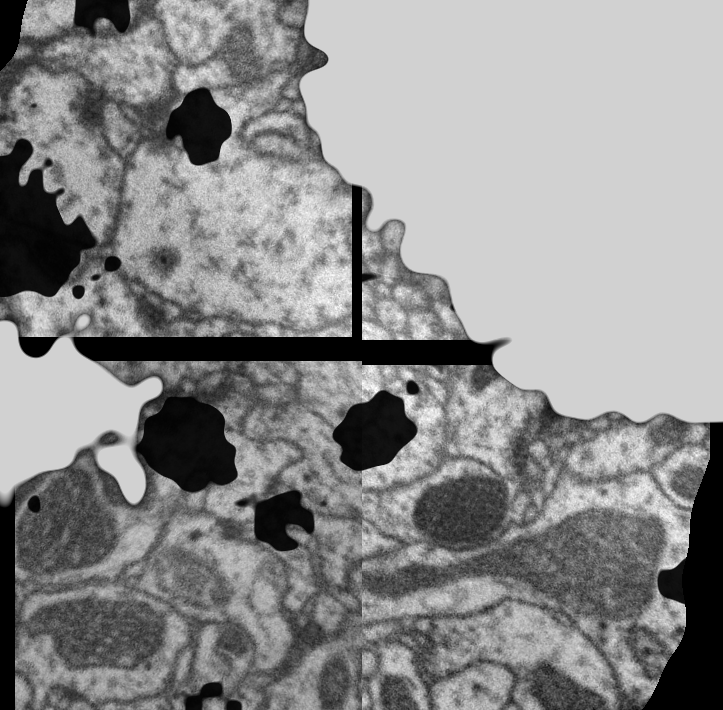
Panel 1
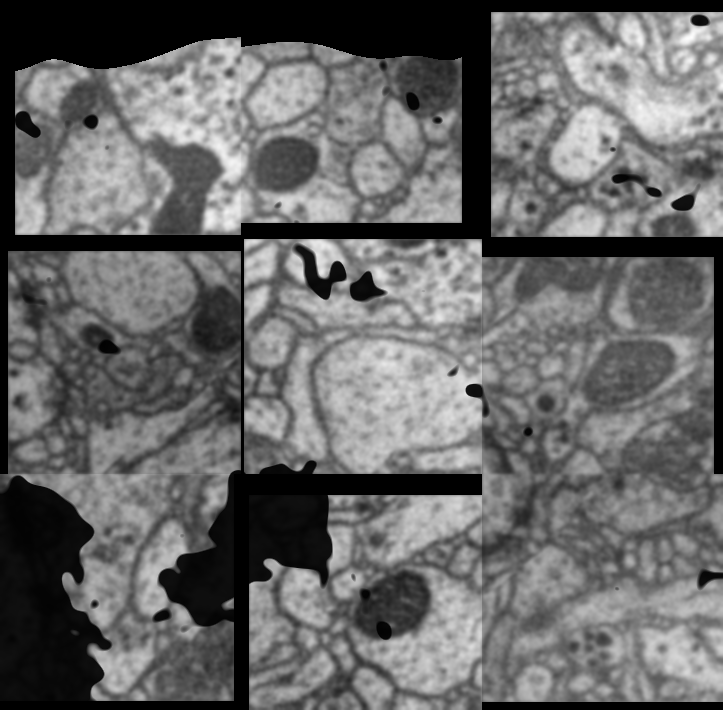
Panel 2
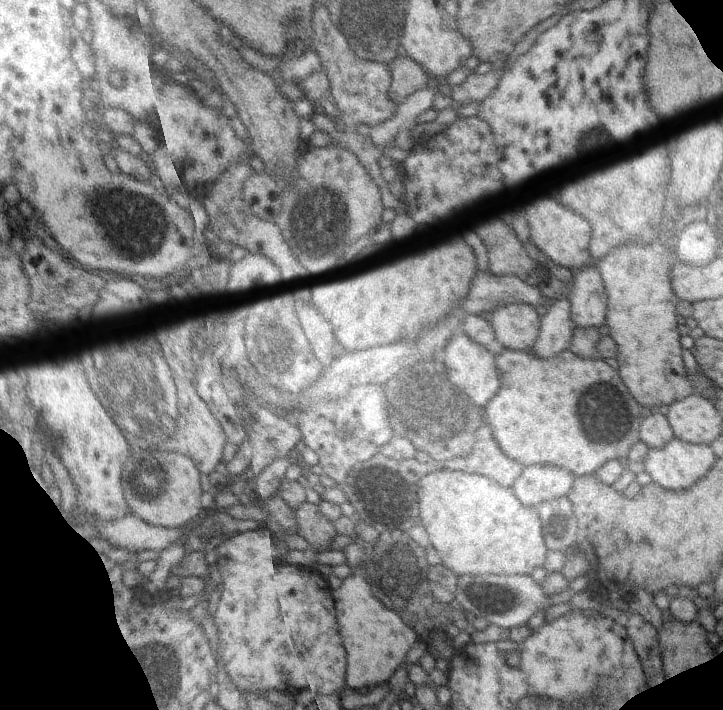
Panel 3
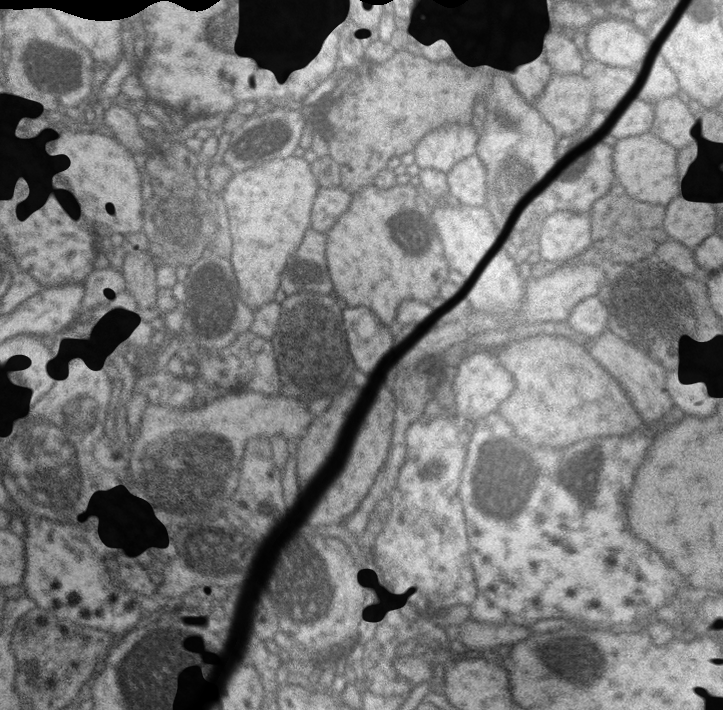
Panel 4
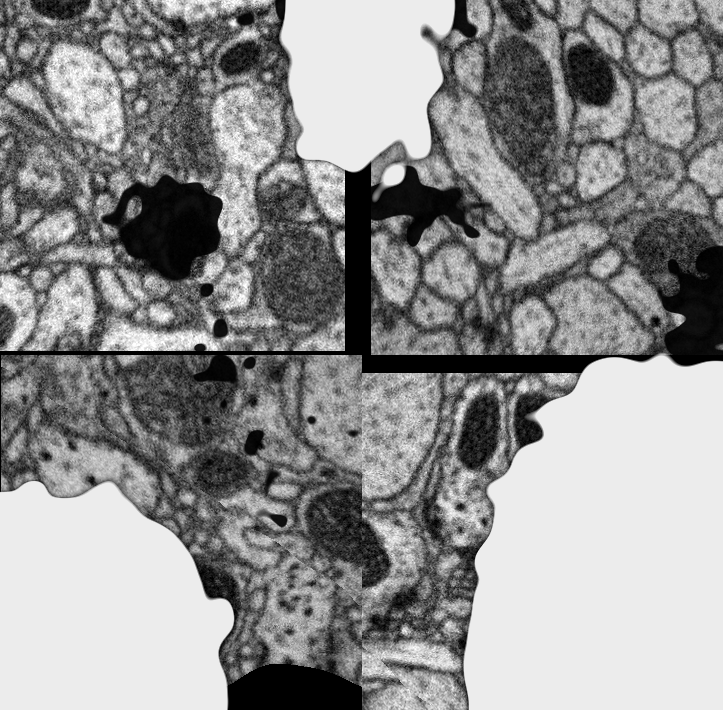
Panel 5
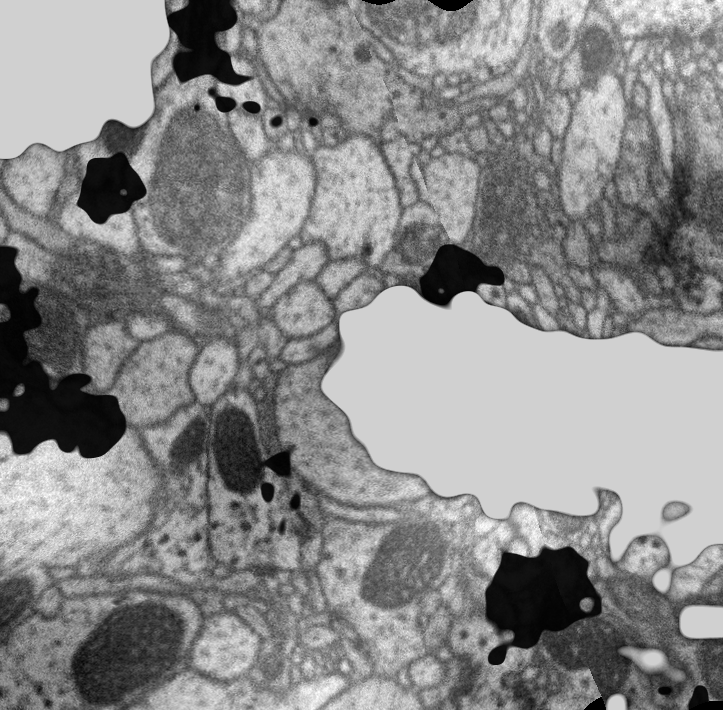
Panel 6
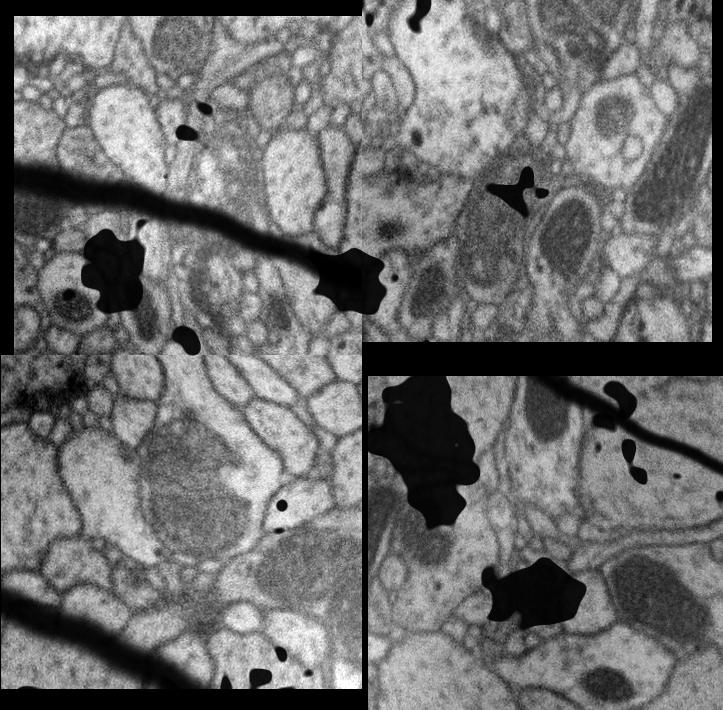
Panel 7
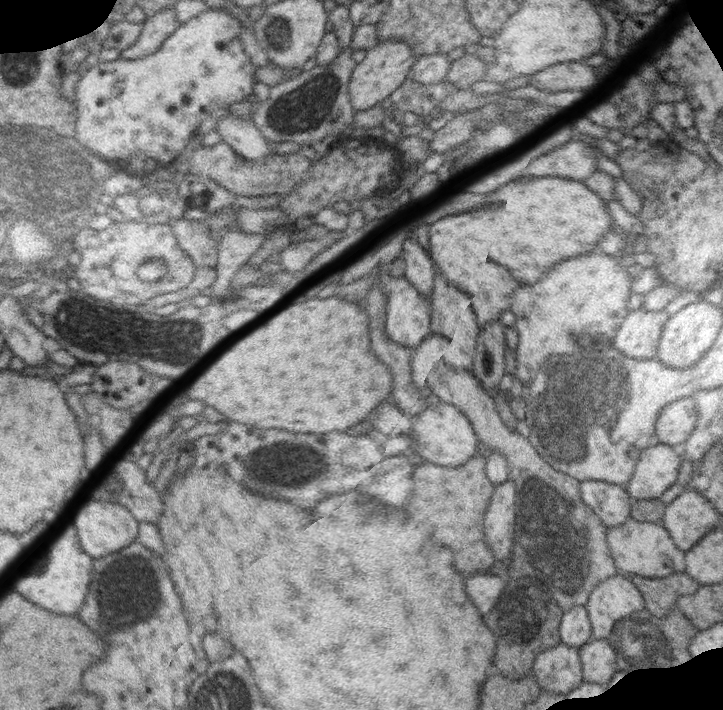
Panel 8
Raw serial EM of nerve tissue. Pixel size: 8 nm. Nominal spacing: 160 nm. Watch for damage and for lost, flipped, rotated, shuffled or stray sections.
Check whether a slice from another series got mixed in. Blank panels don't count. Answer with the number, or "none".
1

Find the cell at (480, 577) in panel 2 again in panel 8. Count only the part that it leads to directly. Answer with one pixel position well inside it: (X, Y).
(419, 270)

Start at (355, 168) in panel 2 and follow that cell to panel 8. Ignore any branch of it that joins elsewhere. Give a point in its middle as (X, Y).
(610, 504)

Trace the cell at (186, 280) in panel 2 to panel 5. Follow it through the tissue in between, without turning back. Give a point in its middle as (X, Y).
(247, 122)

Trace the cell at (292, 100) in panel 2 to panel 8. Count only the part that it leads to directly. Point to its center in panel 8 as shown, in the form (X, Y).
(647, 550)

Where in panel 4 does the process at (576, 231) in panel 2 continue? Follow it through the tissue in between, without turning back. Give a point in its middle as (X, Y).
(8, 562)

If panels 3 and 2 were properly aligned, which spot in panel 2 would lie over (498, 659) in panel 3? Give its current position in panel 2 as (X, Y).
(27, 365)

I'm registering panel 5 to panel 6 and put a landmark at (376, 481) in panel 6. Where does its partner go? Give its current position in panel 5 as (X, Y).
(362, 476)

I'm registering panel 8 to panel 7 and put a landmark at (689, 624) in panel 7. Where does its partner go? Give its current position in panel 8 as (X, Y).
(108, 644)

